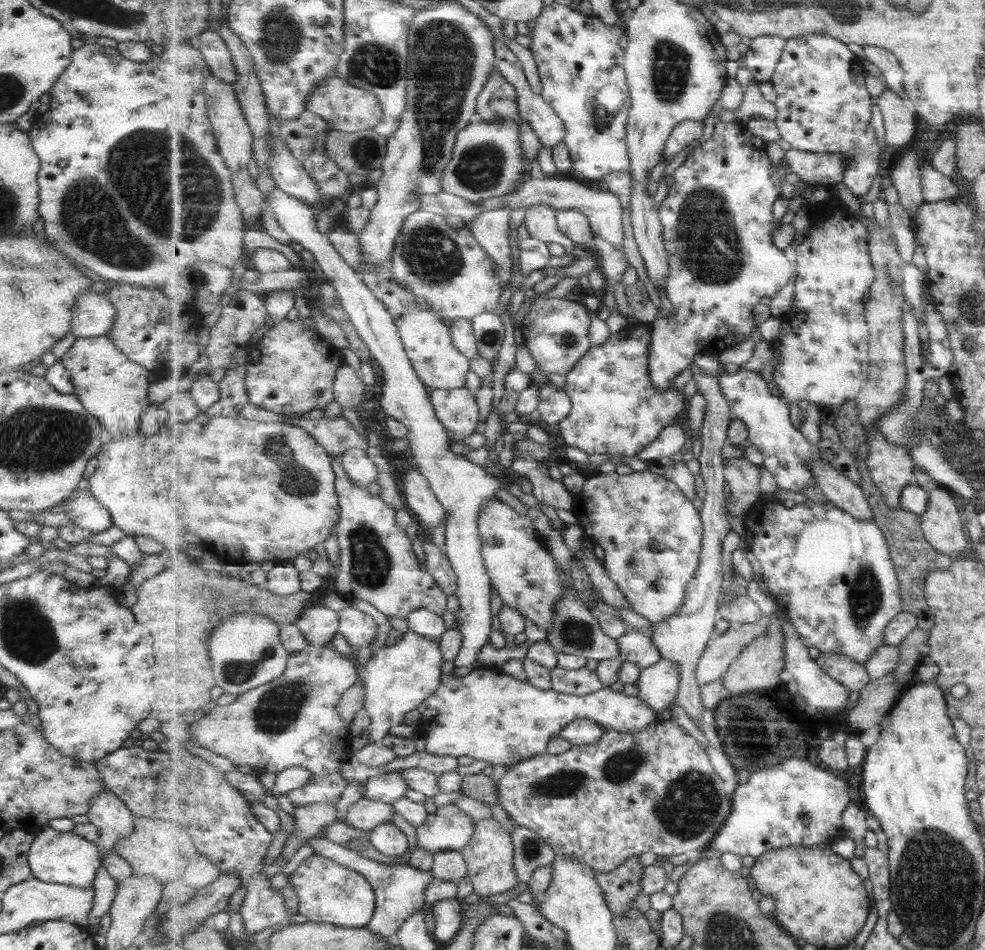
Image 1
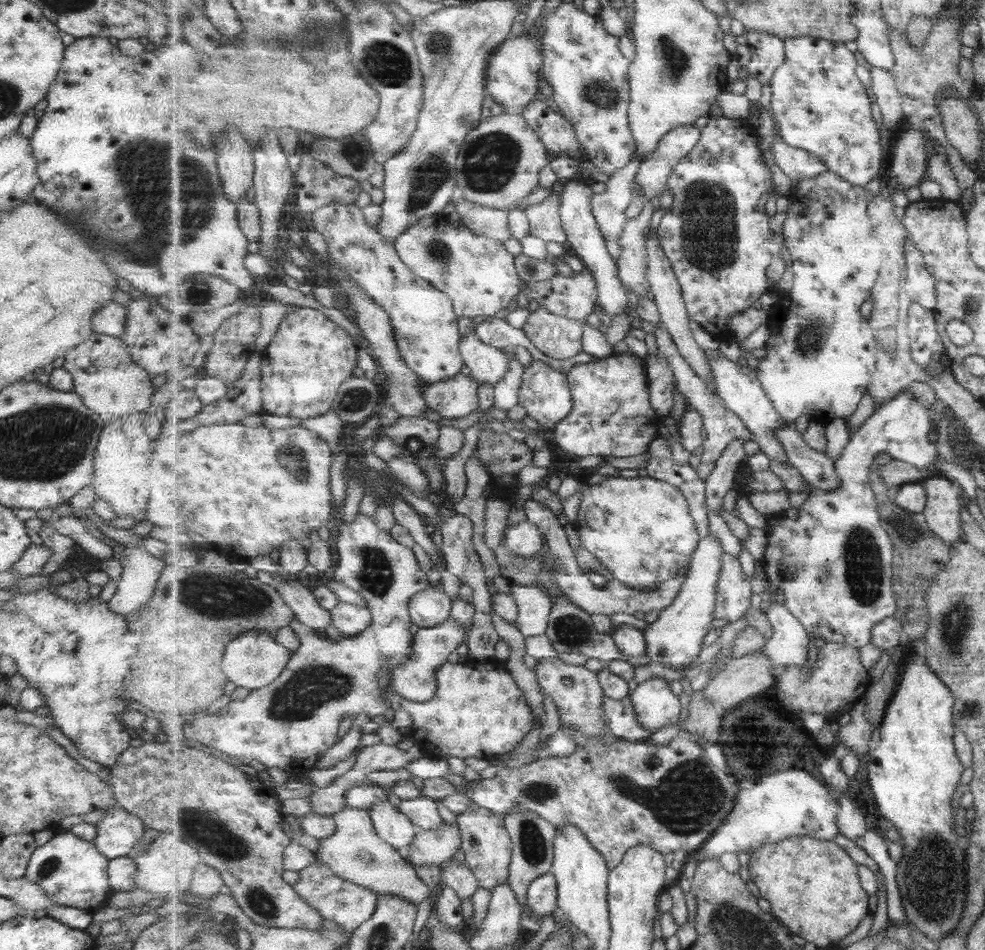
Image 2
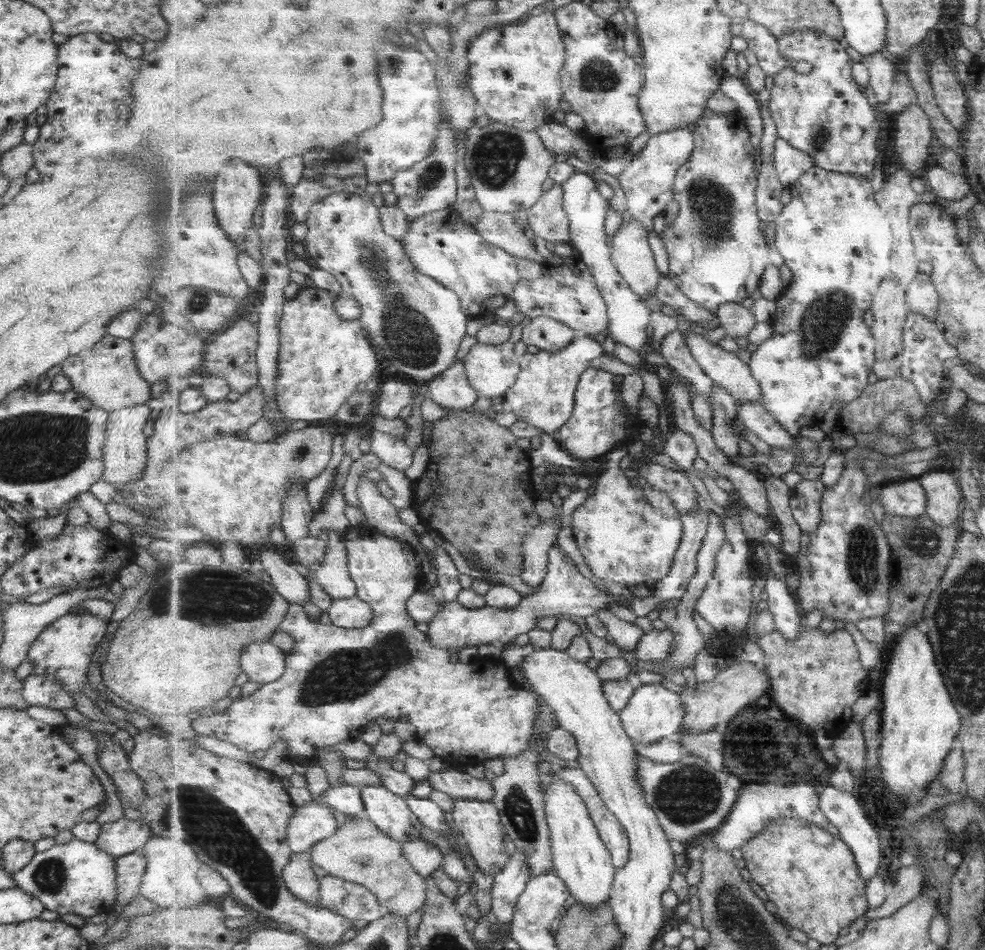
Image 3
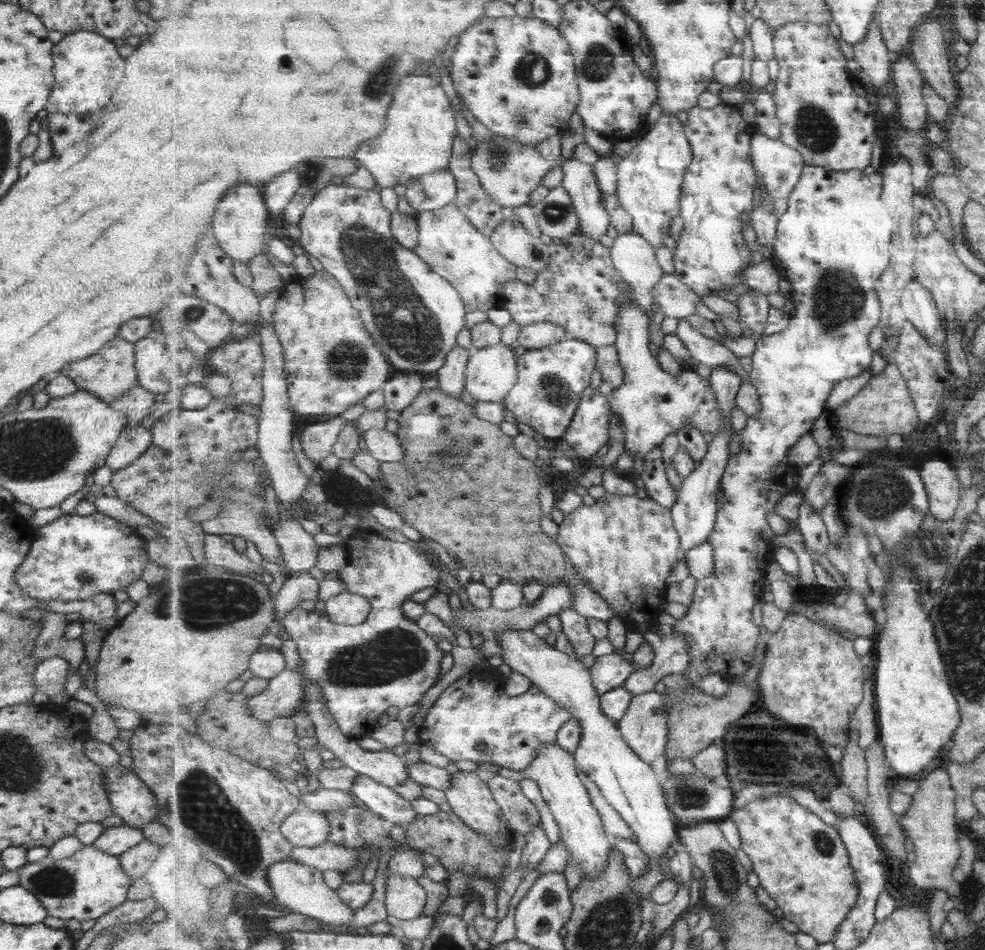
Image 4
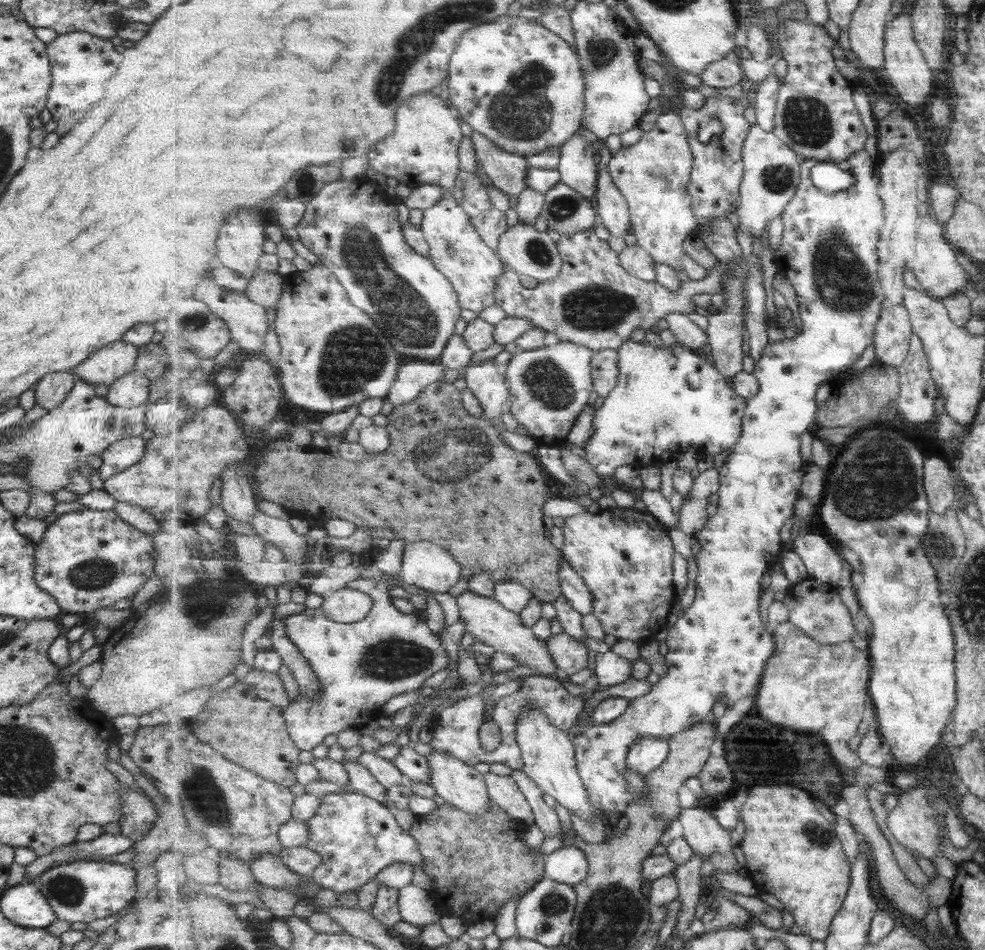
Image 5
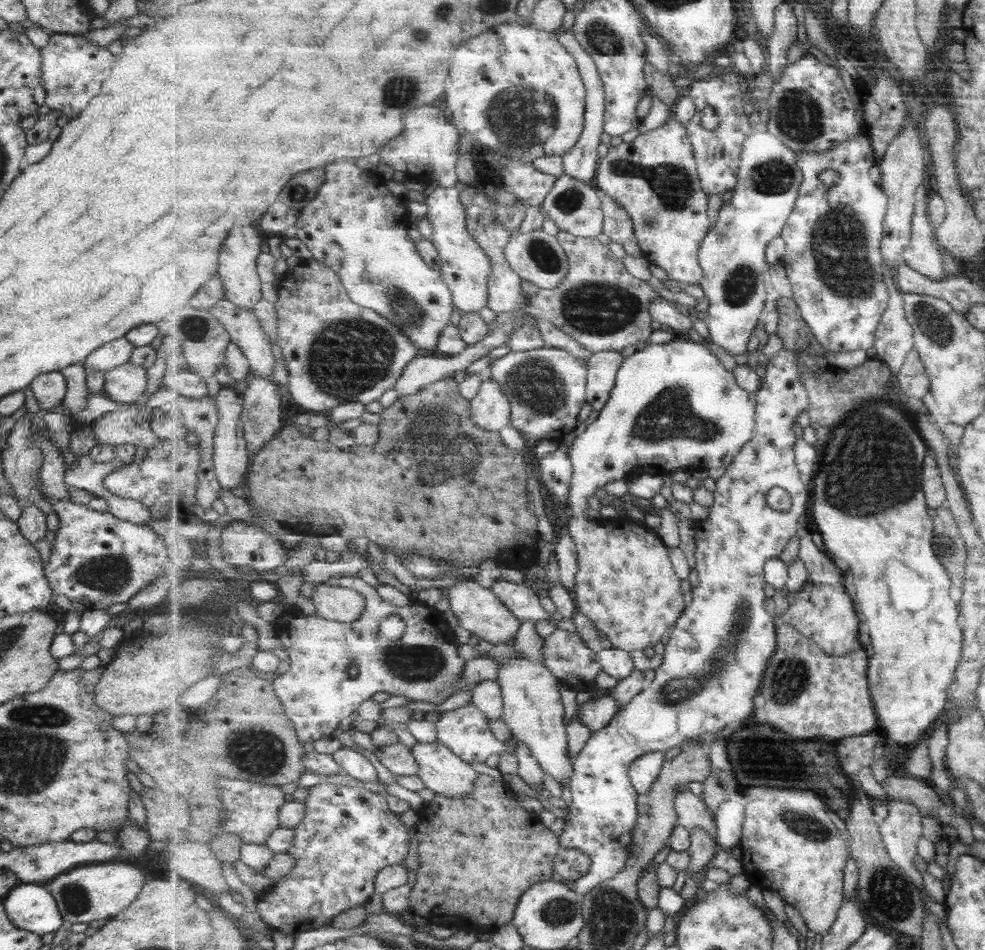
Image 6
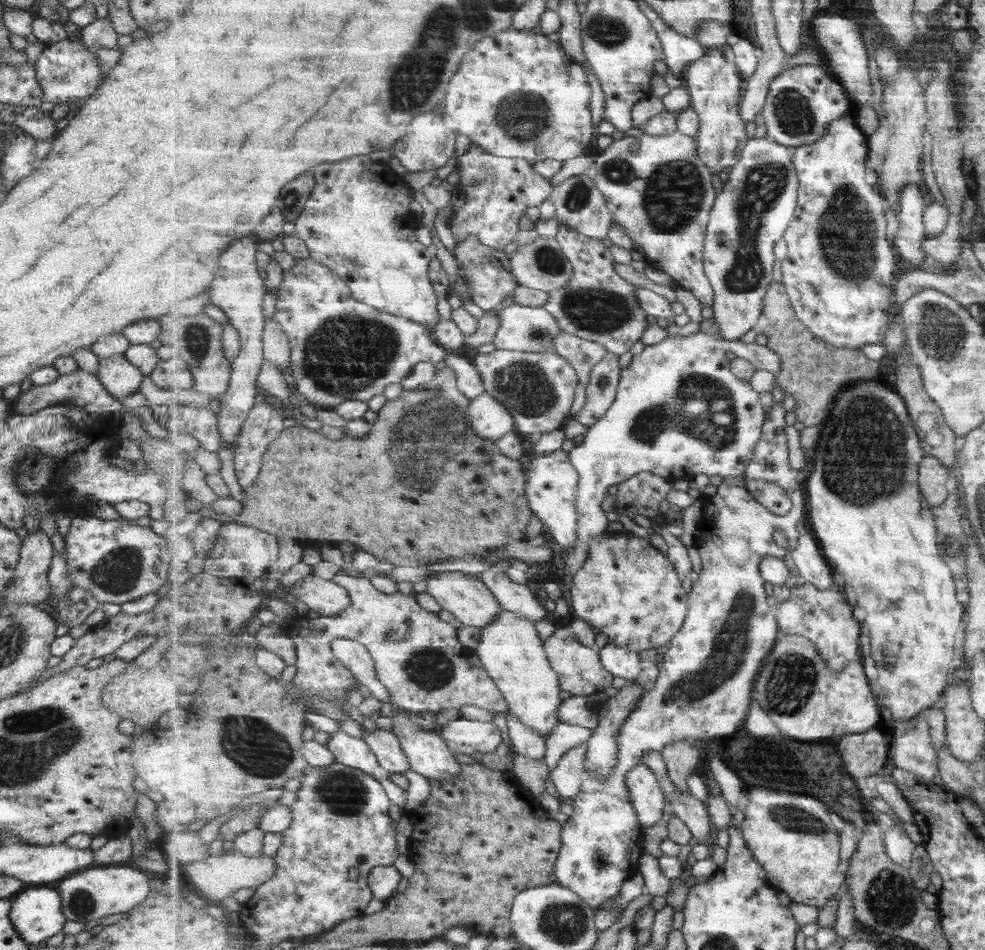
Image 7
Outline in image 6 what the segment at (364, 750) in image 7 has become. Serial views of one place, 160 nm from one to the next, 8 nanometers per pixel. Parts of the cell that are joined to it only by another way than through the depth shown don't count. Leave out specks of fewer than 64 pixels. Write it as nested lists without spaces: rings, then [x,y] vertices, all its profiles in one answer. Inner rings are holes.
[[[341,747],[332,753],[334,759],[344,768],[345,773],[364,783],[378,780],[376,766],[366,754],[349,747]]]

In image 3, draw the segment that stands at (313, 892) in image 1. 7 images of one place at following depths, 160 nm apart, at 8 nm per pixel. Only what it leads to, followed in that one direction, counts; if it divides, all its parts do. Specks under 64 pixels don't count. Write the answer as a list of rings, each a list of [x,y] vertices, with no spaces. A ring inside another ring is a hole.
[[[329,874],[317,880],[321,906],[352,921],[367,920],[371,923],[384,915],[384,908],[377,895],[360,883],[349,882]]]

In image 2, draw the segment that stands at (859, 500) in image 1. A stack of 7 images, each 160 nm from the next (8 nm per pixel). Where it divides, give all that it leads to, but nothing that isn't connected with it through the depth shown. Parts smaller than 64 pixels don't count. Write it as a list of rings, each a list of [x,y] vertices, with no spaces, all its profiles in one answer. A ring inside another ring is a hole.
[[[792,425],[781,427],[776,437],[787,450],[791,465],[799,470],[805,481],[823,491],[839,488],[841,477],[837,473],[836,464],[826,453],[811,448]]]

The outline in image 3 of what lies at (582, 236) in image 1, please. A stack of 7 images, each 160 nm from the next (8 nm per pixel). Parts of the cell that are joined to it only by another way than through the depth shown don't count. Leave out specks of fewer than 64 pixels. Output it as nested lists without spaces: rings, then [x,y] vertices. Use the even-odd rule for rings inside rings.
[[[575,171],[571,178],[562,184],[564,209],[570,218],[571,238],[569,243],[596,278],[599,290],[608,306],[608,332],[614,343],[625,345],[636,351],[637,354],[641,354],[641,348],[649,341],[647,328],[650,326],[652,313],[647,308],[647,303],[631,290],[629,283],[618,271],[617,265],[612,259],[612,245],[607,243],[608,236],[605,234],[609,201],[603,198],[599,192],[598,183],[591,174]]]

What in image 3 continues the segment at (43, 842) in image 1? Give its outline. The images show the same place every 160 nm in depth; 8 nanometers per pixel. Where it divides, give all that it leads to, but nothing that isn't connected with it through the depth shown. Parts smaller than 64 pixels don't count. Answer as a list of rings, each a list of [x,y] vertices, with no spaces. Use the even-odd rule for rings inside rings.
[[[71,839],[66,844],[53,845],[44,852],[35,852],[21,870],[10,873],[15,888],[36,898],[45,910],[55,912],[61,919],[69,920],[74,914],[87,918],[104,912],[109,914],[116,901],[114,858],[98,850],[93,843]]]

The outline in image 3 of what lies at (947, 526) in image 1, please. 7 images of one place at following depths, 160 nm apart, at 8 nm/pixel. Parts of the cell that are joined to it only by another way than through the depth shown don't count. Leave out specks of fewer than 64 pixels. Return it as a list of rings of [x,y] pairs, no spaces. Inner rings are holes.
[[[931,469],[918,477],[928,494],[926,513],[941,526],[951,526],[959,520],[963,509],[961,487],[951,472]]]

